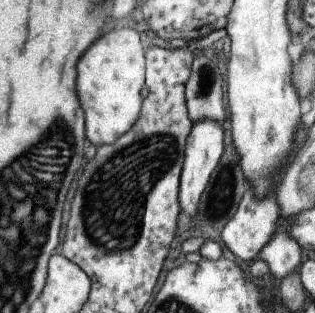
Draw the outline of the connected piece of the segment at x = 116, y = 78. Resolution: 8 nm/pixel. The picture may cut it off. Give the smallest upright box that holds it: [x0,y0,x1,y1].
[77,26,146,146]

